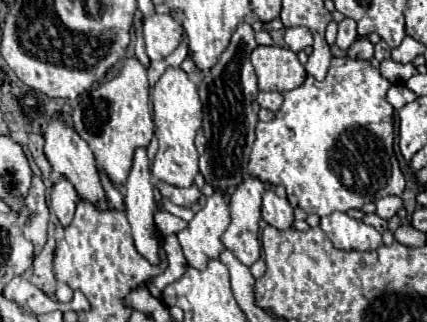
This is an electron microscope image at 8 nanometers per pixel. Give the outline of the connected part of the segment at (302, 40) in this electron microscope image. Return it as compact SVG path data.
M299 26L299 28L287 28L285 30L285 42L287 46L293 50L293 52L301 52L305 50L307 46L313 44L313 36L307 28Z

